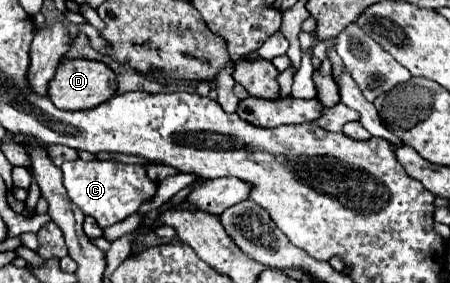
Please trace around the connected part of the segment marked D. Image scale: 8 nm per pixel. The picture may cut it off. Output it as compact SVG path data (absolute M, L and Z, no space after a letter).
M64 59L58 69L54 79L48 85L48 97L50 101L64 111L80 111L80 109L92 109L104 101L108 101L116 93L116 75L114 71L100 63L100 61L90 61L90 59Z

